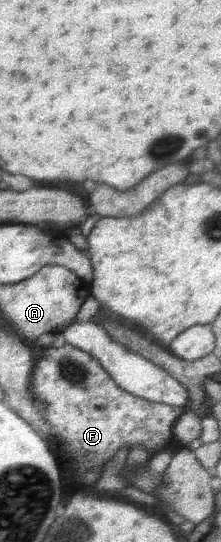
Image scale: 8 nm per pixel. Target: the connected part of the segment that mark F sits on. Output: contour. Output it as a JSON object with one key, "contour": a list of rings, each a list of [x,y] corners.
{"contour":[[[65,342],[48,345],[33,370],[31,396],[38,404],[46,404],[45,418],[54,426],[82,484],[96,482],[104,464],[124,446],[143,446],[151,455],[167,447],[176,419],[187,412],[184,407],[152,402],[118,388],[96,357]]]}

